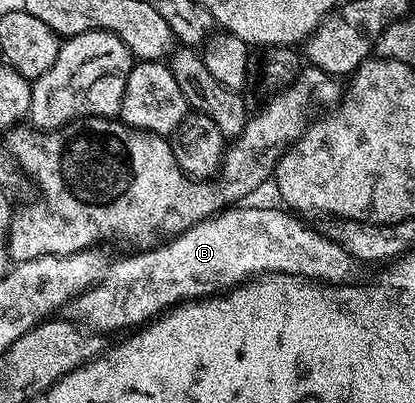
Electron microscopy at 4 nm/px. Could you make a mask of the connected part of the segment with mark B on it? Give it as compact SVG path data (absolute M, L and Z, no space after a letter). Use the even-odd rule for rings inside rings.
M231 205L209 219L192 225L188 230L181 231L179 235L162 241L166 243L159 242L149 249L135 250L138 251L135 255L126 255L116 263L111 262L107 266L106 276L100 282L70 300L69 318L94 333L118 331L124 327L137 329L180 303L221 295L230 288L237 287L239 283L245 283L247 279L259 275L302 275L305 279L316 279L324 283L344 283L351 278L350 270L356 266L356 260L331 239L329 234L322 232L321 235L320 232L305 227L298 220L301 218L297 214L281 206L246 206L250 205Z

